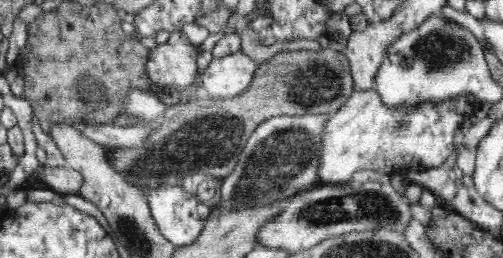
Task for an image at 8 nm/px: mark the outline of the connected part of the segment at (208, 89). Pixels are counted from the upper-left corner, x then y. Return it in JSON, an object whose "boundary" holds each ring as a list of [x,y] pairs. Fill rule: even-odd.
{"boundary":[[[242,49],[225,58],[211,58],[211,65],[203,72],[206,98],[217,100],[241,96],[251,86],[258,66]]]}

